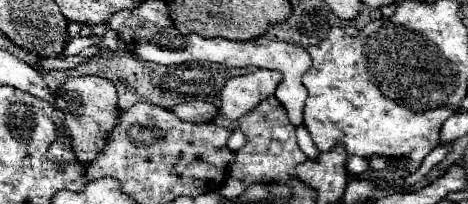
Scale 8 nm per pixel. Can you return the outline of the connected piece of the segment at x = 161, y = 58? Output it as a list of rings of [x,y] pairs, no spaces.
[[[140,20],[136,26],[136,36],[138,40],[124,44],[130,56],[136,60],[150,60],[156,64],[182,64],[182,62],[194,62],[194,60],[208,60],[208,62],[218,62],[226,66],[256,66],[256,68],[268,68],[268,70],[278,70],[282,72],[282,82],[278,84],[274,96],[280,100],[280,104],[286,108],[288,118],[294,126],[302,124],[302,110],[306,102],[306,90],[302,84],[304,72],[310,70],[312,60],[306,48],[294,46],[288,42],[272,42],[272,40],[246,40],[246,42],[234,42],[226,38],[202,38],[198,34],[180,34],[176,26],[158,26],[148,20]]]

